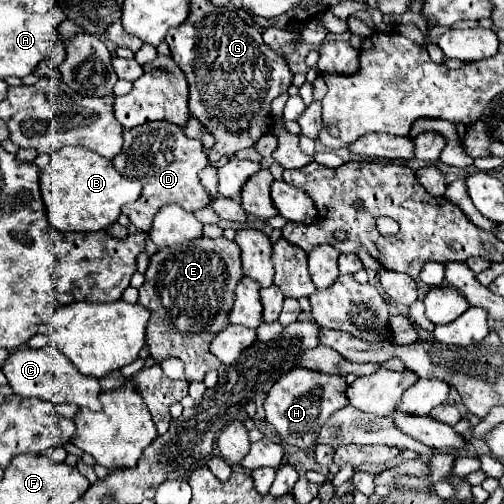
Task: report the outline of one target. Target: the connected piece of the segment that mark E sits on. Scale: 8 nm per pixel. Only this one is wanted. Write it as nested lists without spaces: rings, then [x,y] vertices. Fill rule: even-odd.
[[[195,238],[175,248],[161,248],[157,250],[145,272],[145,284],[139,288],[139,304],[151,310],[151,318],[147,324],[147,348],[151,358],[157,362],[165,358],[181,358],[185,362],[185,376],[189,382],[201,382],[207,372],[217,370],[221,364],[209,352],[209,344],[217,332],[221,332],[229,324],[229,312],[235,300],[235,286],[243,278],[241,272],[241,250],[235,242],[227,238]]]

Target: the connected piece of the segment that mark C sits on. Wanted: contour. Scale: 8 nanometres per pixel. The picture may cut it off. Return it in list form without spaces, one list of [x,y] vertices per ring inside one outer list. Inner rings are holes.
[[[47,344],[45,348],[33,350],[33,348],[19,348],[17,352],[11,352],[9,358],[3,364],[3,374],[9,380],[9,386],[13,388],[13,392],[17,396],[23,398],[41,398],[41,400],[49,400],[51,404],[77,404],[89,410],[99,410],[99,380],[95,380],[93,376],[85,376],[81,374],[71,360],[67,360],[67,356],[63,356],[63,352],[59,352],[59,348],[55,348],[55,344]]]

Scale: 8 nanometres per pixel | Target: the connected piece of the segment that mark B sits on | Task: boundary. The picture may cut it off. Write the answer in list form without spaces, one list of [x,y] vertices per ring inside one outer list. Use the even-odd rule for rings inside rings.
[[[63,146],[59,152],[51,156],[51,162],[45,170],[41,170],[41,194],[47,206],[49,222],[59,232],[99,232],[109,228],[117,216],[121,214],[121,206],[127,202],[135,202],[141,194],[139,180],[127,180],[121,176],[111,162],[107,162],[103,156],[77,146]]]

